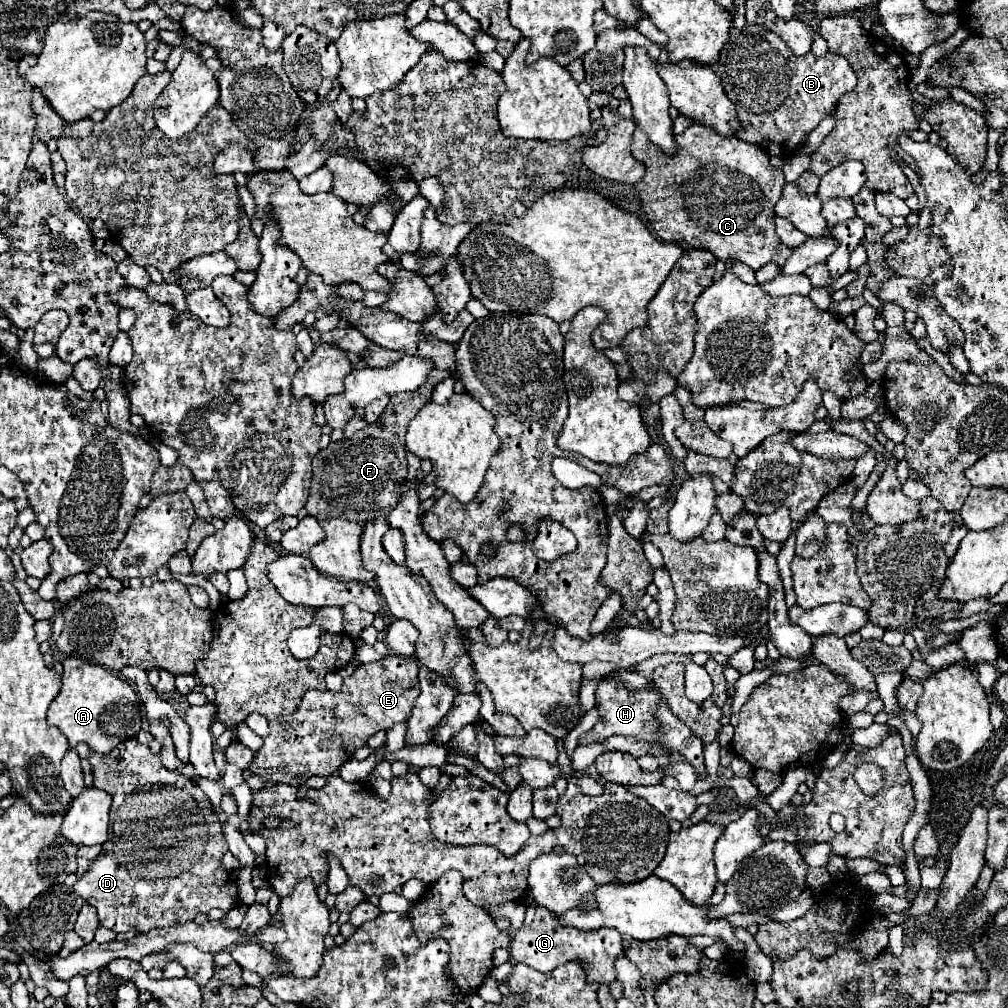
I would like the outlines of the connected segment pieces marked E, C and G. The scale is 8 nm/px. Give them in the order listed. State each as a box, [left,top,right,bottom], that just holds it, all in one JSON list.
[[249,654,419,786],[633,122,791,270],[509,906,623,984]]

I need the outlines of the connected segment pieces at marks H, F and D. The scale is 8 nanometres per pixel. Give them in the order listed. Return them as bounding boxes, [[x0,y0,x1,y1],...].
[[579,678,661,746],[305,368,449,524],[73,738,239,934]]

